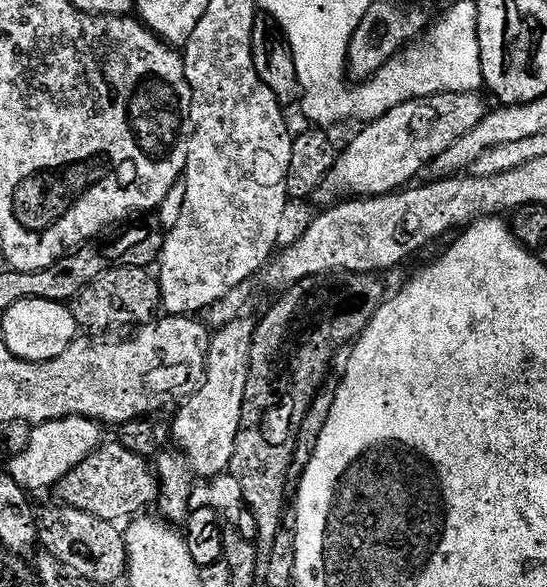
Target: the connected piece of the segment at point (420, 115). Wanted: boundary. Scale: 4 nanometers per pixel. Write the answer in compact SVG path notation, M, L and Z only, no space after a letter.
M476 92L468 94L435 94L429 98L415 98L409 102L398 104L398 108L390 108L390 112L383 114L381 118L375 118L373 122L361 125L360 130L348 142L345 150L341 149L336 156L336 163L330 168L330 172L320 183L315 192L315 201L323 204L336 204L341 200L359 200L361 198L376 198L379 194L394 194L397 190L407 187L415 174L427 171L431 162L450 144L462 140L466 132L470 132L484 119L486 107Z

